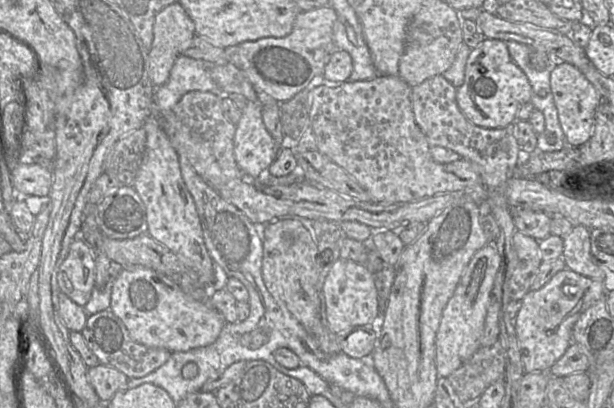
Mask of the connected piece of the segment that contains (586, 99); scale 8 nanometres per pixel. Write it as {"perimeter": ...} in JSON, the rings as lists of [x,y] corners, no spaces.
{"perimeter":[[[561,63],[551,71],[550,88],[567,146],[580,147],[590,139],[594,130],[594,115],[598,104],[594,86],[578,68]]]}

